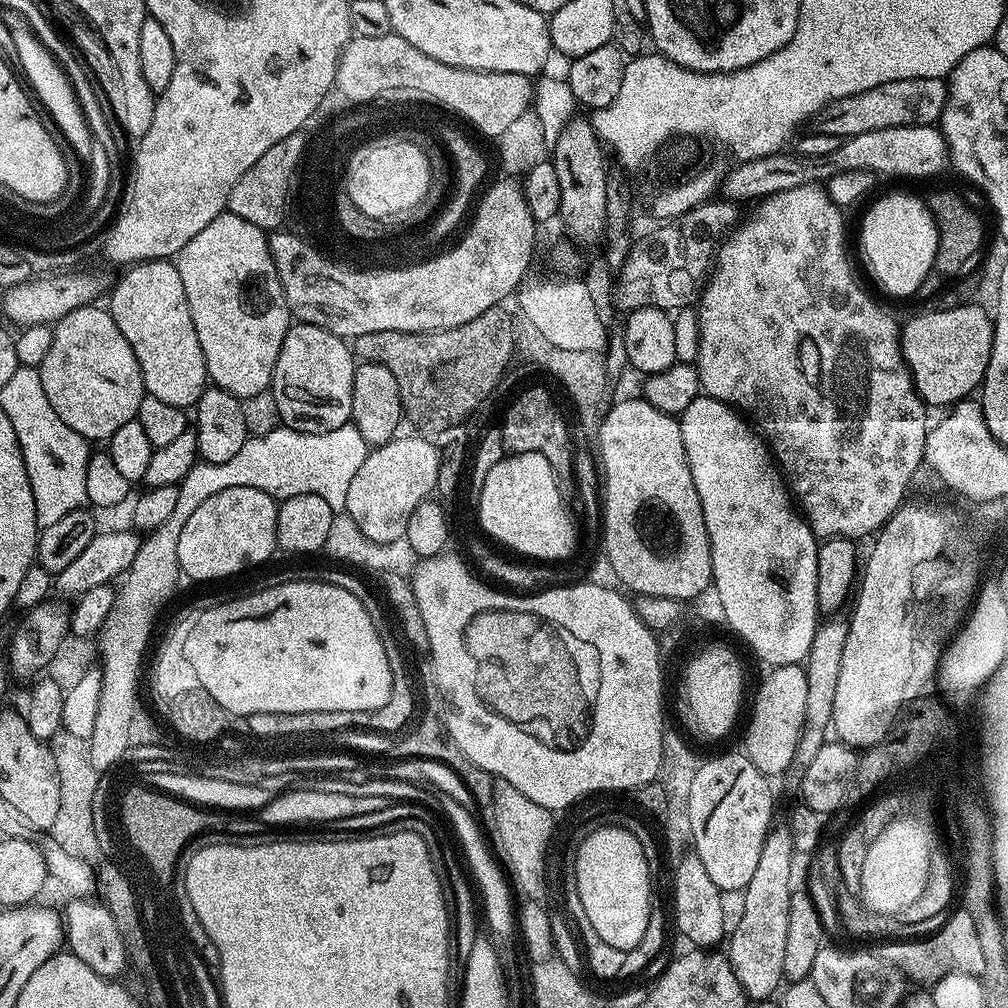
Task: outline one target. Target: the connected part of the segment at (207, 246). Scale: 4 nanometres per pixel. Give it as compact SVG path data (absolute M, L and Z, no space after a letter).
M225 210L182 246L174 263L198 330L209 381L241 398L269 391L290 317L265 229Z

